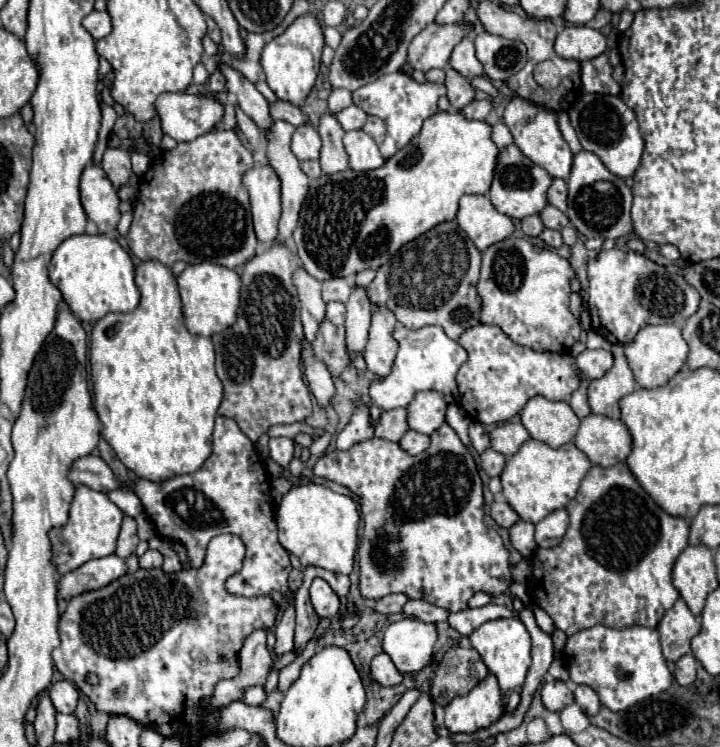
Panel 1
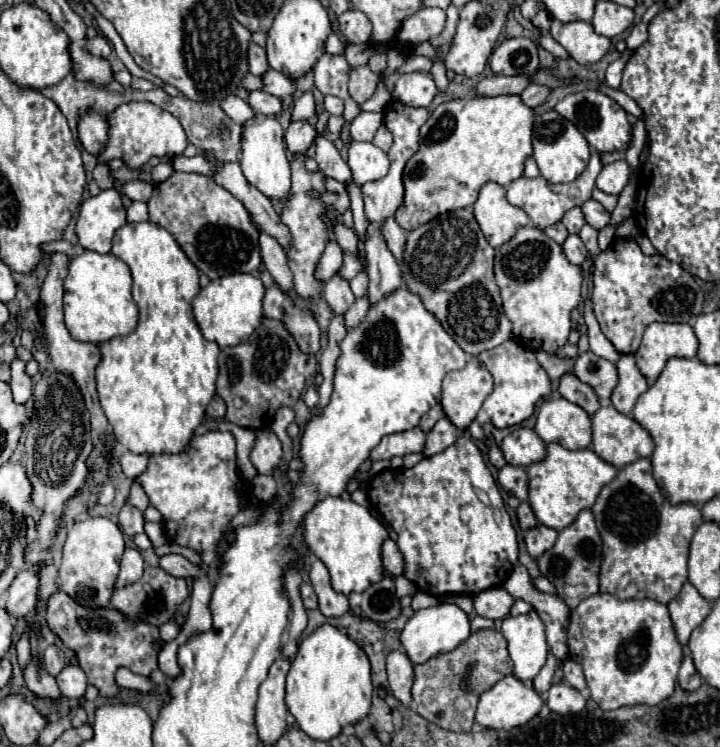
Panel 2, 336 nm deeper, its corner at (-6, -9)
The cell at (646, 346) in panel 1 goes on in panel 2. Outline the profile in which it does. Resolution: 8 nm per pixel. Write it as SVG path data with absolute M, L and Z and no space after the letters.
M652 322L634 356L638 370L646 376L648 384L654 384L670 358L694 358L696 350L698 340L688 324Z

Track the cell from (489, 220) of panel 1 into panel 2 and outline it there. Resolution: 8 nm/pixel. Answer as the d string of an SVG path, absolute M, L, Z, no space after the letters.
M494 182L480 188L474 204L474 218L492 248L506 244L522 226L530 222L524 210L510 206L506 200L506 190Z

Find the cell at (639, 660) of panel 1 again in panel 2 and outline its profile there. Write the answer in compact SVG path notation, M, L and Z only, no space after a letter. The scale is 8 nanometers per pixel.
M594 594L578 604L570 614L568 626L568 648L570 660L578 662L584 670L588 694L602 706L602 710L616 710L622 706L648 704L656 706L670 698L676 686L678 668L682 662L682 646L676 640L668 608L654 600L618 600L610 594Z

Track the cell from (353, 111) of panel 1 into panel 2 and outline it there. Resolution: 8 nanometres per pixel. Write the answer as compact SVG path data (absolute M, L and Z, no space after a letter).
M360 112L352 124L350 124L350 134L354 140L366 140L370 142L376 134L376 130L382 126L384 116L376 112Z

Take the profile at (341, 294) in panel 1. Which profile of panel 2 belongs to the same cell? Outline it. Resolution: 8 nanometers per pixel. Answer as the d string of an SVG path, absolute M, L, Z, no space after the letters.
M344 254L344 264L342 264L342 268L338 270L338 274L340 274L340 278L344 278L346 282L350 282L350 280L362 270L362 266L364 266L364 262L362 262L360 258L350 258L350 254Z

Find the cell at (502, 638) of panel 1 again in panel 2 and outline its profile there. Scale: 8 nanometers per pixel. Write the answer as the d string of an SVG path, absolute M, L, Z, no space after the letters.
M532 610L532 614L524 614L524 616L516 616L516 618L506 616L504 624L502 624L502 634L508 642L508 654L514 664L514 676L522 682L530 682L544 666L546 654L548 654L548 644L546 644L542 620L538 618L538 614L534 610Z

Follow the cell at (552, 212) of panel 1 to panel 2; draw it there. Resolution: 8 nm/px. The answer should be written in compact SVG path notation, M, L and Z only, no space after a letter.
M570 208L570 210L562 216L562 220L560 220L560 222L566 226L568 234L578 234L578 232L580 232L580 228L586 224L584 214L582 214L582 210L580 210L580 208Z

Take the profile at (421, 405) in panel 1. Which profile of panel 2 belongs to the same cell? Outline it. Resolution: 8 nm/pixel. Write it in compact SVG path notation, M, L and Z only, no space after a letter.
M470 358L470 362L462 370L454 370L444 378L440 398L442 410L458 430L464 430L476 418L490 390L490 372L478 366L476 358Z

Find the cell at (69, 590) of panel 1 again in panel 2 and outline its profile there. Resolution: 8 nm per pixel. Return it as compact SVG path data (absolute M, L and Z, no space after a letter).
M126 550L122 560L120 560L120 574L116 578L114 588L124 588L128 584L138 582L138 578L142 578L142 570L144 570L144 560L140 556L138 550Z

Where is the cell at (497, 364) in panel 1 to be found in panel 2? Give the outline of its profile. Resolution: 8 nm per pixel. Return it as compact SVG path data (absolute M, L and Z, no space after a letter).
M506 340L504 344L484 350L478 354L480 364L494 376L494 390L492 394L484 400L476 422L478 424L492 424L496 428L508 428L514 424L520 424L528 420L534 414L536 404L542 398L548 398L552 392L550 378L546 370L540 366L536 360L536 354L532 350L526 350L514 340Z

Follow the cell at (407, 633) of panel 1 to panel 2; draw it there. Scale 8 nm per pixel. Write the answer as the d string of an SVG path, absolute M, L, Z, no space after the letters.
M438 604L438 606L414 612L414 616L406 622L404 630L400 632L400 642L410 662L422 664L422 662L428 662L430 658L436 658L440 654L454 650L468 636L470 636L470 618L466 616L466 612L462 612L456 604Z

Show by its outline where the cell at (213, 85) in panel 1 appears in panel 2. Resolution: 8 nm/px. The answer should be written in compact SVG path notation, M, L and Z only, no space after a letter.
M262 90L250 92L248 104L252 106L252 110L256 114L262 114L262 116L276 116L276 114L282 112L282 100L272 96L272 94L266 94Z

